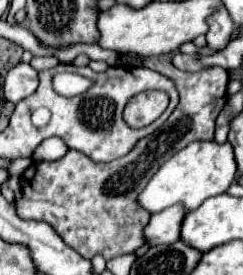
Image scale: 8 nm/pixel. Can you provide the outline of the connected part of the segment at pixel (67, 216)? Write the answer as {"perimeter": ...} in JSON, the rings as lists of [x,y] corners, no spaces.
{"perimeter":[[[123,53],[121,63],[135,67],[137,61],[145,61],[145,67],[169,77],[179,91],[179,105],[171,117],[151,135],[141,139],[129,155],[111,163],[95,163],[85,153],[69,149],[61,159],[51,163],[33,163],[21,175],[23,197],[17,201],[17,213],[23,219],[35,219],[49,223],[59,237],[75,249],[81,257],[91,259],[101,253],[105,259],[135,253],[145,245],[143,229],[147,227],[151,213],[137,203],[139,193],[159,167],[171,159],[177,151],[197,139],[213,139],[215,121],[227,103],[227,71],[223,67],[211,67],[197,73],[179,71],[171,63],[171,53],[159,57],[139,57],[135,53]]]}

